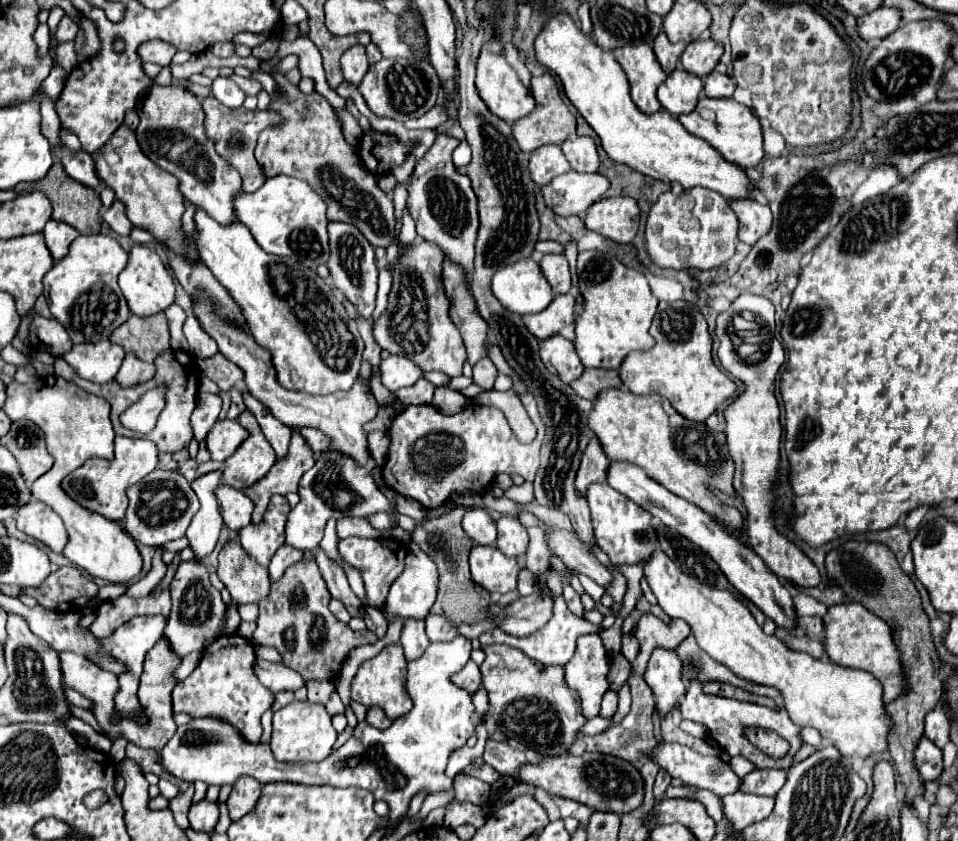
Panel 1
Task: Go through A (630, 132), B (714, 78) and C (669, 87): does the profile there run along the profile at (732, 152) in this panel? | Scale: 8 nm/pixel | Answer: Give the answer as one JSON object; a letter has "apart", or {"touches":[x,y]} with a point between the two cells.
{"A":{"touches":[711,146]},"B":{"touches":[716,97]},"C":{"touches":[687,112]}}

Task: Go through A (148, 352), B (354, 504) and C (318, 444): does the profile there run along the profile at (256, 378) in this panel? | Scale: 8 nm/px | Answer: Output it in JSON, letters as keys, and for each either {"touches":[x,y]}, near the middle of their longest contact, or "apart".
{"A":"apart","B":{"touches":[350,456]},"C":{"touches":[321,431]}}

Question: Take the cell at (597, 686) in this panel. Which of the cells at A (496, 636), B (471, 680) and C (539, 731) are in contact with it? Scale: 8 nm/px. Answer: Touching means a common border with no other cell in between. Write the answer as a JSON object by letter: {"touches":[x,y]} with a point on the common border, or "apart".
{"A":{"touches":[576,645]},"B":"apart","C":{"touches":[575,693]}}

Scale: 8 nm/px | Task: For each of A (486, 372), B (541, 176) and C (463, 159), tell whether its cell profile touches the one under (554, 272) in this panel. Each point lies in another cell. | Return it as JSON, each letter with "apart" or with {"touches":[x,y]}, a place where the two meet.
{"A":"apart","B":"apart","C":"apart"}

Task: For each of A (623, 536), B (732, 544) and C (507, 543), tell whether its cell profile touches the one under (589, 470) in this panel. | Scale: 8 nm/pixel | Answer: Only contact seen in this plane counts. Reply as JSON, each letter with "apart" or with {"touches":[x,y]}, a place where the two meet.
{"A":{"touches":[592,483]},"B":{"touches":[607,472]},"C":"apart"}

